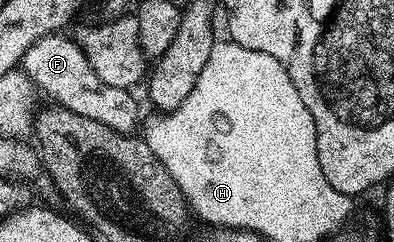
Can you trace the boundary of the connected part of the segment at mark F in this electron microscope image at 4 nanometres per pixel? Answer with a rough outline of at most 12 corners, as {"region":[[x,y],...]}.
{"region":[[58,32],[38,39],[21,69],[78,115],[132,133],[129,90],[102,83],[84,50]]}

